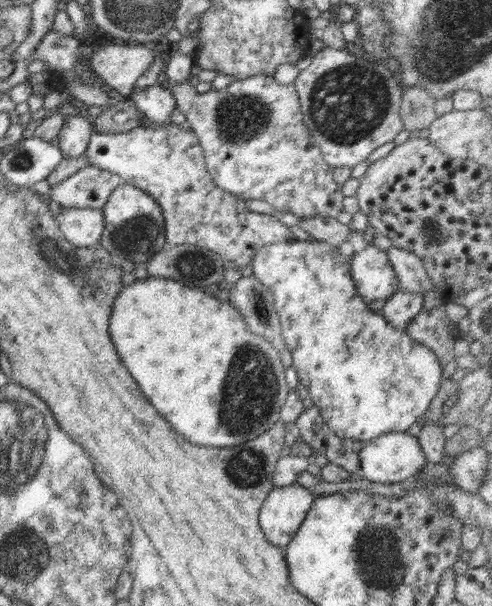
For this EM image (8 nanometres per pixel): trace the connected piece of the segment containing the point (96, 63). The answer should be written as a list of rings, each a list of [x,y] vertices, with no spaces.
[[[107,43],[95,47],[93,45],[93,52],[91,56],[87,58],[87,64],[91,67],[91,70],[105,83],[107,86],[111,86],[120,95],[125,97],[131,96],[133,88],[135,88],[135,82],[151,68],[151,63],[157,60],[155,57],[155,50],[150,48],[150,44],[133,44],[127,43],[123,46]]]

